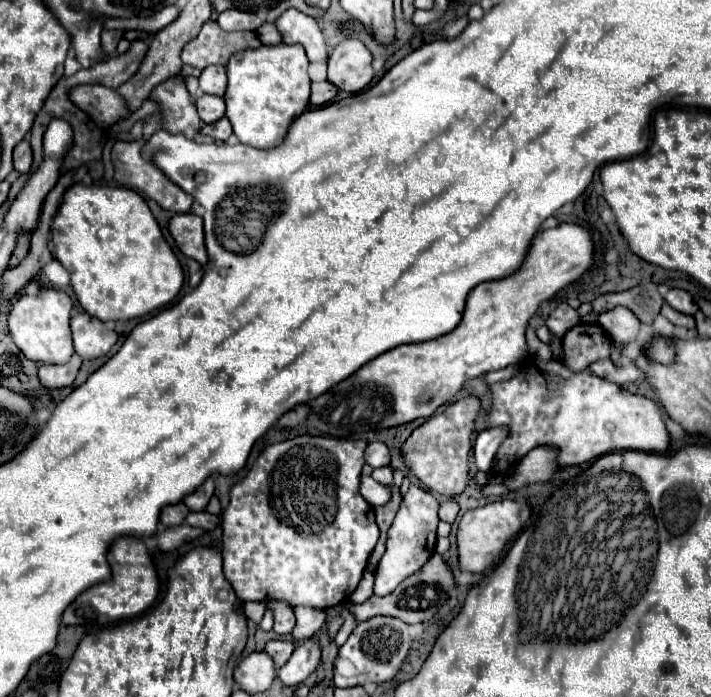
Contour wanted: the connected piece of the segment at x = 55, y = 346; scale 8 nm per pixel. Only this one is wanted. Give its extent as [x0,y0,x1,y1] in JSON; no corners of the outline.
[9,288,73,364]

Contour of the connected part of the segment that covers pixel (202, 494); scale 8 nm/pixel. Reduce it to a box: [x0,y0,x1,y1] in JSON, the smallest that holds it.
[183,478,213,510]

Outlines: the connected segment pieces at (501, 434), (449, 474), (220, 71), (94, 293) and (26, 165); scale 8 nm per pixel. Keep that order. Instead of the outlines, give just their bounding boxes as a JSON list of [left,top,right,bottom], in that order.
[[473,428,507,470],[401,396,481,498],[199,66,227,96],[51,184,183,322],[13,140,33,174]]

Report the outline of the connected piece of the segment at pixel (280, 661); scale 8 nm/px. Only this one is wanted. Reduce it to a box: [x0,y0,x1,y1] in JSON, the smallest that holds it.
[265,640,295,668]

